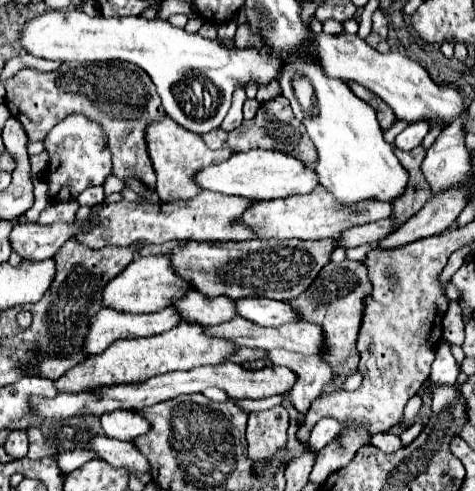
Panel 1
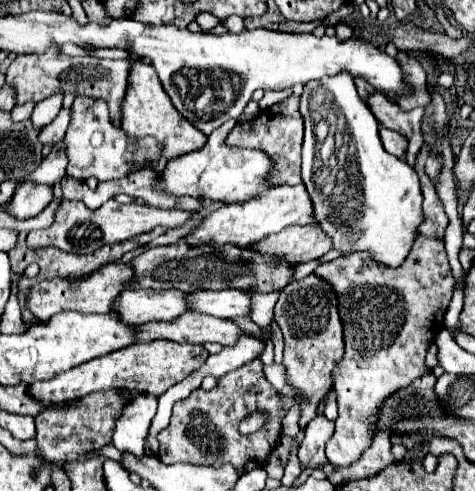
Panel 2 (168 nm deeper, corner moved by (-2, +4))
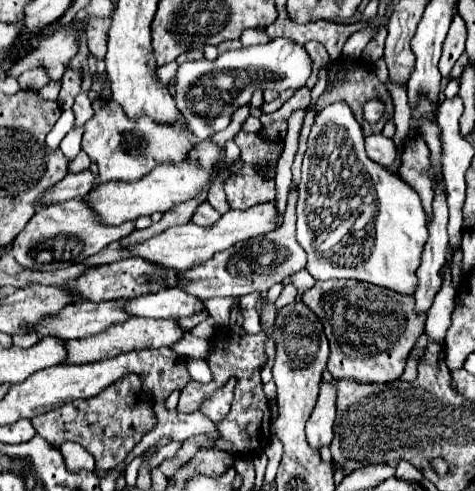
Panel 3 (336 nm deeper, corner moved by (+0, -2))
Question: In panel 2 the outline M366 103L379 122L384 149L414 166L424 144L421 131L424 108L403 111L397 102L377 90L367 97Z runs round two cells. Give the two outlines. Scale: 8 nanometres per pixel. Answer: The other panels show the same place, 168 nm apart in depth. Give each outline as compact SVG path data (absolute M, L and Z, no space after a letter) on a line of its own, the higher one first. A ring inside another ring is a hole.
M374 91L366 100L369 109L375 115L380 127L392 129L407 137L407 159L409 165L414 166L418 153L424 144L421 131L421 121L424 118L424 108L417 107L412 111L403 111L397 102L379 91Z
M386 127L379 128L379 135L381 136L383 147L388 153L395 155L398 159L407 159L407 137L400 135L399 132L392 131L392 129L387 129Z

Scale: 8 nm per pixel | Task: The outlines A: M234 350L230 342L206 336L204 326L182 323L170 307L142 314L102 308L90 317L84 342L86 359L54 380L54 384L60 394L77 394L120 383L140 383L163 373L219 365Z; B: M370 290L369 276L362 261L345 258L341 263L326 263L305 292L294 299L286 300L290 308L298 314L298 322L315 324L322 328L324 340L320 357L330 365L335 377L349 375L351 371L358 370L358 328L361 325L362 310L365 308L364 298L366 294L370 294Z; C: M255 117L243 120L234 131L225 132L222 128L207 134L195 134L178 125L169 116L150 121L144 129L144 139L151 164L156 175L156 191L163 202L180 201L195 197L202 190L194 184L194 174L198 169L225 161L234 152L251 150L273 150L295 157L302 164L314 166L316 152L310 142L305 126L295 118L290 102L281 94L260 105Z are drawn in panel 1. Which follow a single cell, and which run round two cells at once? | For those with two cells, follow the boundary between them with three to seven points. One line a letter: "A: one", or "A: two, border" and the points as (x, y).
A: two, border (181, 323), (179, 322), (168, 330), (152, 336), (117, 340), (103, 352), (86, 357)
B: one
C: two, border (200, 135), (202, 140), (212, 149), (224, 148), (234, 151)

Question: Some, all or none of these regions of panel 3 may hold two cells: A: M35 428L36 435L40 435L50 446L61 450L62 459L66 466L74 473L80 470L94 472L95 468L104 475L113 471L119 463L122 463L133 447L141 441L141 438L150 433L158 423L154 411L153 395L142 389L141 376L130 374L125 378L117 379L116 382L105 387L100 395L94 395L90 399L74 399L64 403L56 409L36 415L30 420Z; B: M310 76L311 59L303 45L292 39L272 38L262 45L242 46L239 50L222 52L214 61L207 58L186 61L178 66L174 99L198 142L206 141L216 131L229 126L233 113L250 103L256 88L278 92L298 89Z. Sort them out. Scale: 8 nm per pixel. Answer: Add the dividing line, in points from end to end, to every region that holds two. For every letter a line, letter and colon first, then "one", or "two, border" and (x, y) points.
A: two, border (57, 447), (65, 441), (78, 442), (92, 456), (96, 467)
B: one

